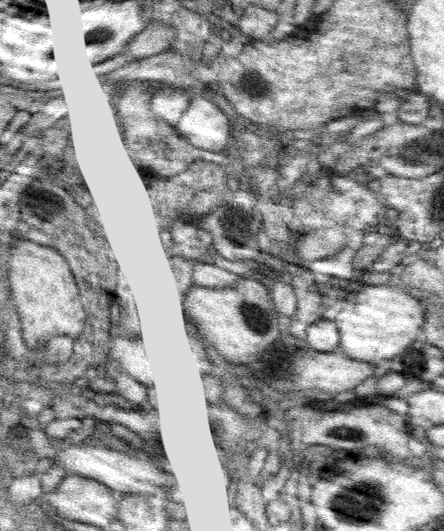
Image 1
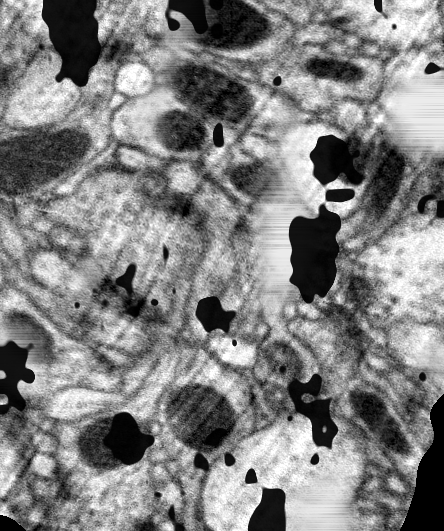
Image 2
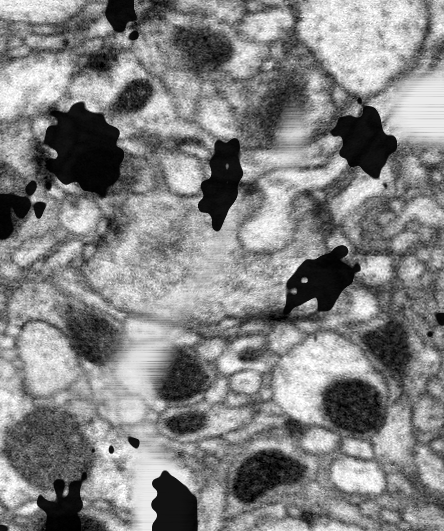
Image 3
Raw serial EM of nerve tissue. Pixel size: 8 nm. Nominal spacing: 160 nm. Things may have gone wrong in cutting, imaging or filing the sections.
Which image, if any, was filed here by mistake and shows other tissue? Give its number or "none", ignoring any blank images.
none

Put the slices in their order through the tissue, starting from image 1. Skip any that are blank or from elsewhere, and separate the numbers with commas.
1, 2, 3

